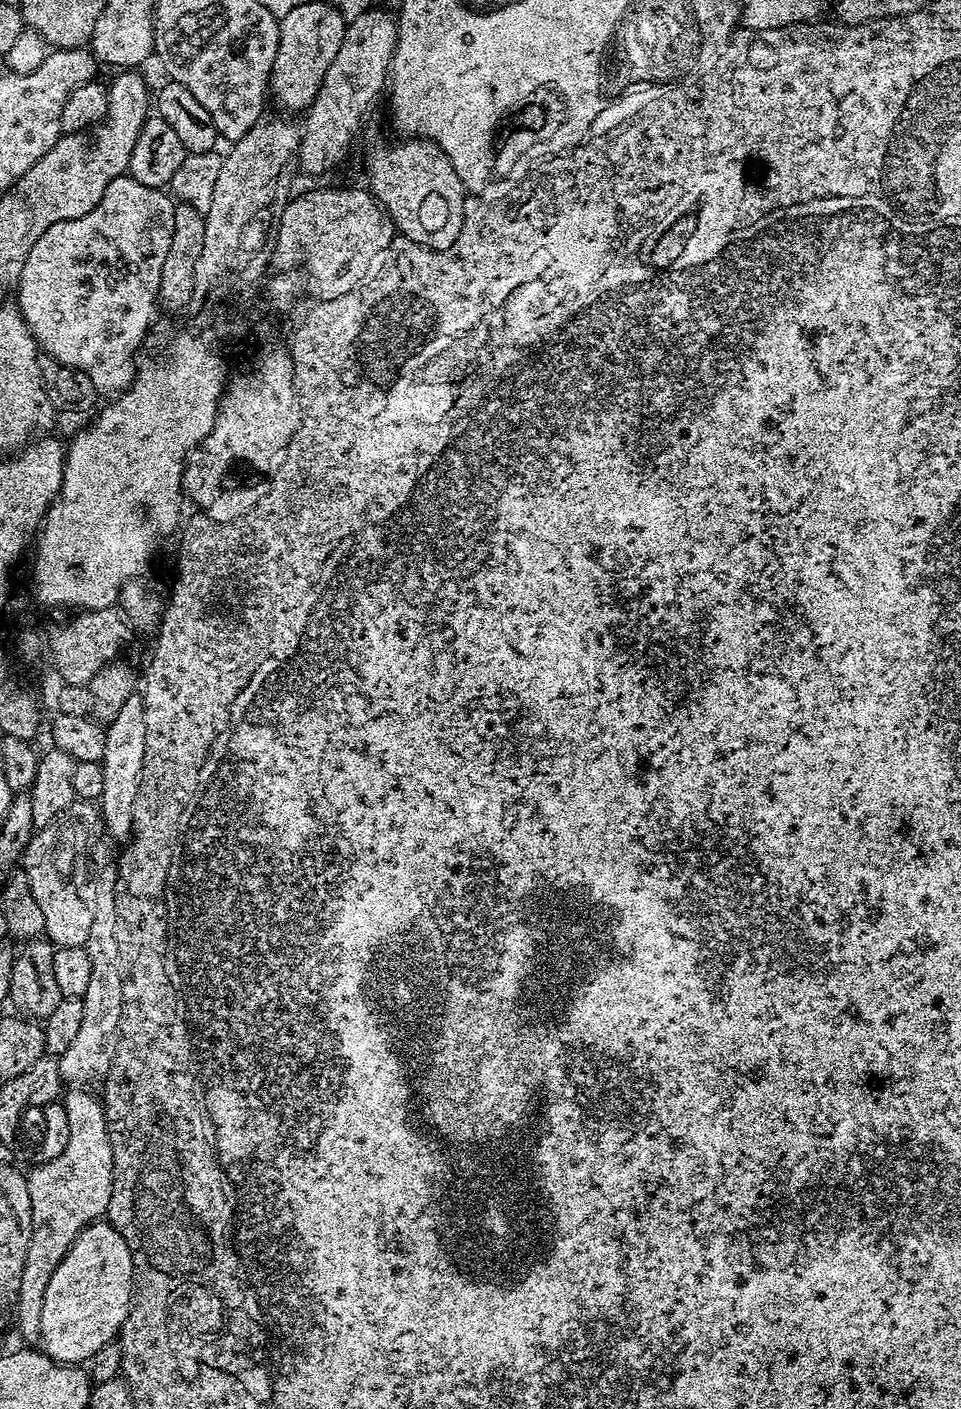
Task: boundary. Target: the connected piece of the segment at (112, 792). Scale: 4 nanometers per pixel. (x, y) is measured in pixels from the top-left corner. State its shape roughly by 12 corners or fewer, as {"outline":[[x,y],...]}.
{"outline":[[144,697],[126,698],[104,733],[102,824],[132,838],[146,758]]}

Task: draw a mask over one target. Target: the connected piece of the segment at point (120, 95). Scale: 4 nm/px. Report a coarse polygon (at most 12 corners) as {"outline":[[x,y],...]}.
{"outline":[[136,70],[107,85],[102,126],[61,135],[44,155],[72,220],[128,172],[150,115]]}

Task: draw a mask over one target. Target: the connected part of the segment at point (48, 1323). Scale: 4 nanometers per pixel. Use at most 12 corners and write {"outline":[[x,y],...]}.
{"outline":[[97,1222],[42,1298],[40,1344],[80,1366],[119,1337],[132,1255]]}

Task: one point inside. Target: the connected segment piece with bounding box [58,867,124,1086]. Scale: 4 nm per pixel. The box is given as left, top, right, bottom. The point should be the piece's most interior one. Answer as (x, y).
(90, 1054)

